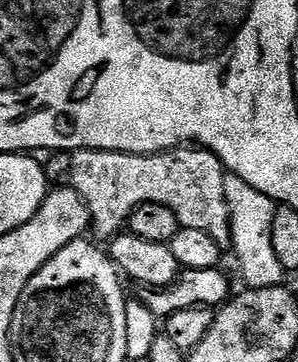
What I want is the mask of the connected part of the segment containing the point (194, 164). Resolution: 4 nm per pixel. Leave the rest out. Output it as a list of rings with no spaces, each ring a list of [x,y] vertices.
[[[178,148],[161,154],[124,154],[114,150],[75,150],[70,158],[71,189],[83,200],[92,233],[97,233],[98,239],[116,238],[126,229],[133,209],[150,202],[171,208],[182,227],[207,232],[222,248],[230,245],[229,205],[223,192],[227,171],[211,151]]]

